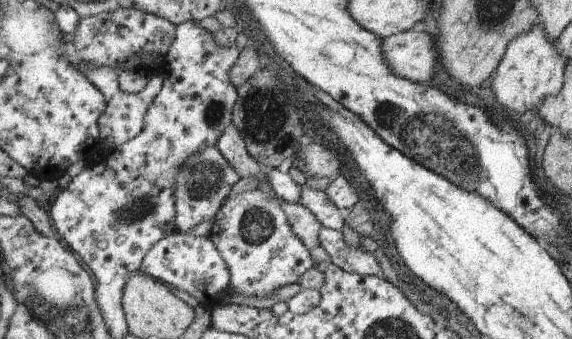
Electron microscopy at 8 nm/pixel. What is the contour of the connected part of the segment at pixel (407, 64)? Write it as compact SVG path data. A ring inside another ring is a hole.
M414 28L383 38L388 66L401 78L412 82L430 82L436 64L441 62L437 42L428 32Z

